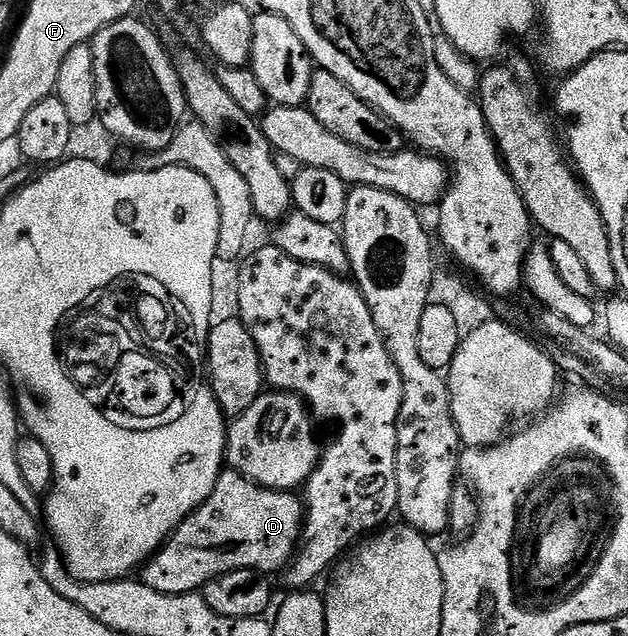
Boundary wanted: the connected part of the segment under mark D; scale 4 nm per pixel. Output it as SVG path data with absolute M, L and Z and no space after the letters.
M225 470L220 473L210 498L194 509L174 529L164 545L156 551L156 555L143 565L142 582L162 594L181 596L191 592L199 593L214 578L234 570L253 568L255 572L265 574L283 573L298 551L305 519L306 504L301 497L299 500L291 491L276 492L273 488L262 488L252 480L247 480L241 472Z

